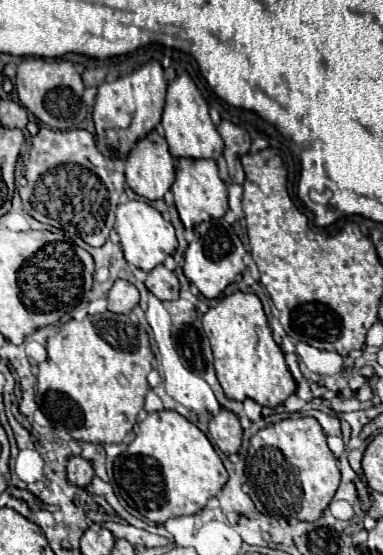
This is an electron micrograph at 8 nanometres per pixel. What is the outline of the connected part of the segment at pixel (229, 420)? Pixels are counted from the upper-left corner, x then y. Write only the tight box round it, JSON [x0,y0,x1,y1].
[209,408,243,454]

